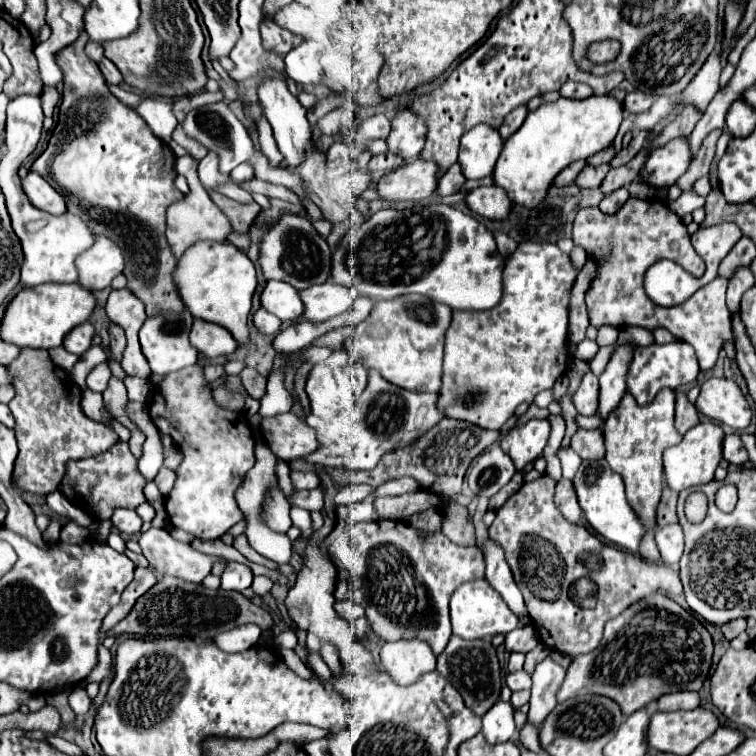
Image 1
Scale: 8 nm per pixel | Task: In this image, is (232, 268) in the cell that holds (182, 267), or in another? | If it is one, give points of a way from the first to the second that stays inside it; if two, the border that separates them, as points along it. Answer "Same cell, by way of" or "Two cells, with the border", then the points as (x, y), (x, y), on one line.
Same cell, by way of (207, 279)

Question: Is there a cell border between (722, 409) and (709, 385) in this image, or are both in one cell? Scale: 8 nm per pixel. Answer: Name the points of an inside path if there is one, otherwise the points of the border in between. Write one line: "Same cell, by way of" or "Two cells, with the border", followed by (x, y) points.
Same cell, by way of (712, 399)

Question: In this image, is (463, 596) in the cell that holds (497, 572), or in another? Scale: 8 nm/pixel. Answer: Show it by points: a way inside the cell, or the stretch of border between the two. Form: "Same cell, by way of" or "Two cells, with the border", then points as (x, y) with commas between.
Two cells, with the border (484, 577), (498, 592), (498, 595), (501, 595), (501, 598), (508, 604), (510, 611), (513, 611), (513, 614), (520, 621)

